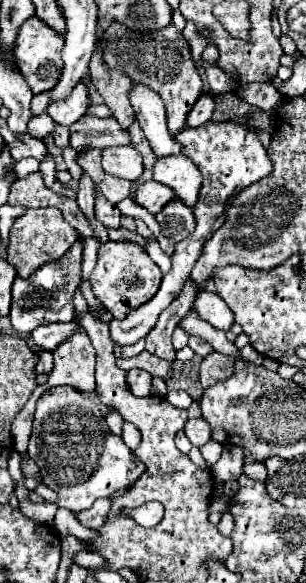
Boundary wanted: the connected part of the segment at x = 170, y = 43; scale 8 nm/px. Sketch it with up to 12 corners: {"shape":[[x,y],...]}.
{"shape":[[174,24],[102,34],[110,68],[156,90],[176,136],[202,94]]}

